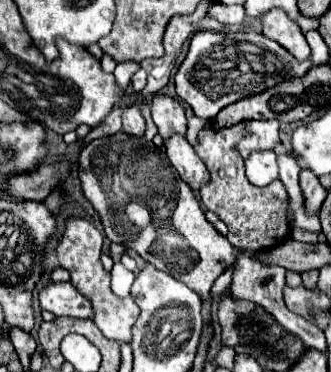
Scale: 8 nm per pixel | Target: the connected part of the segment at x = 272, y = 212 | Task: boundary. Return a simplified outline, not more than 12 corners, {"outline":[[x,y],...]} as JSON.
{"outline":[[243,126],[199,132],[211,180],[197,190],[235,248],[267,250],[291,234],[281,182],[247,182]]}

